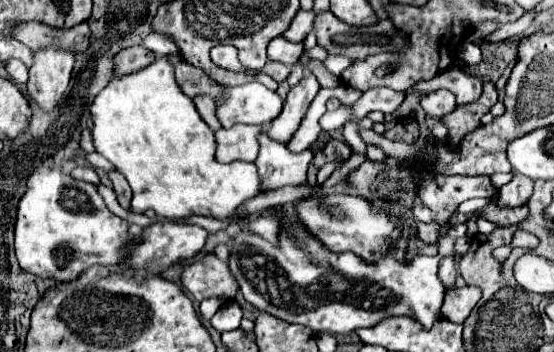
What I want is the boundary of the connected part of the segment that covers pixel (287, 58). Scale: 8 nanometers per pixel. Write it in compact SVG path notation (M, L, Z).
M283 36L271 40L269 46L267 46L267 58L273 60L273 62L287 64L287 66L295 64L299 60L301 52L303 52L303 44L291 44Z

